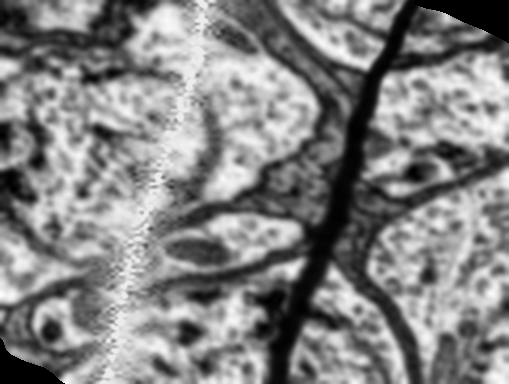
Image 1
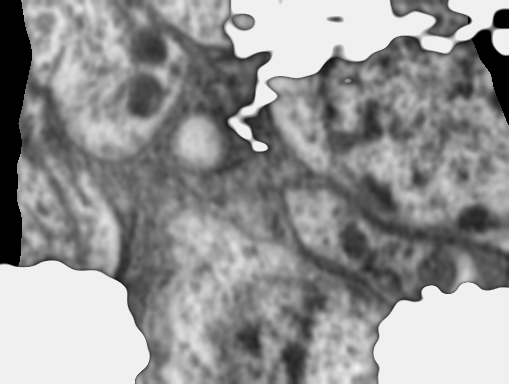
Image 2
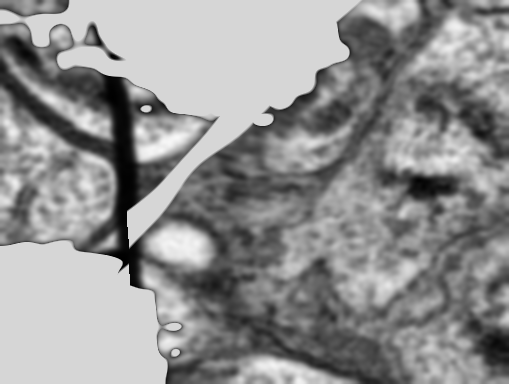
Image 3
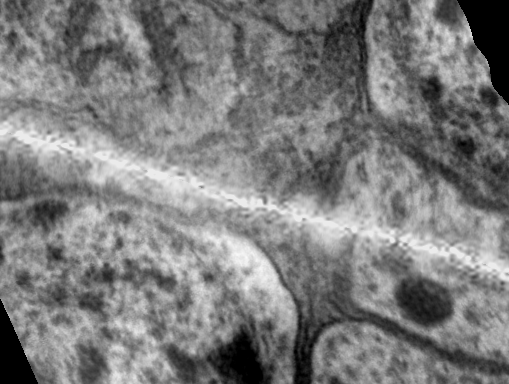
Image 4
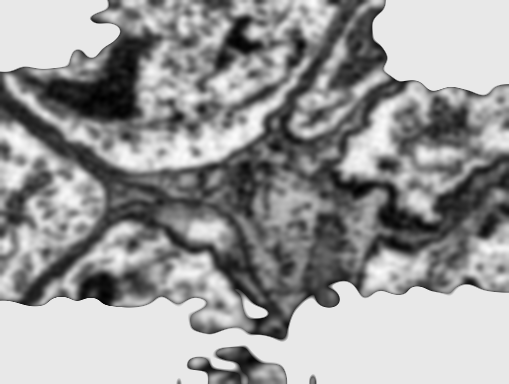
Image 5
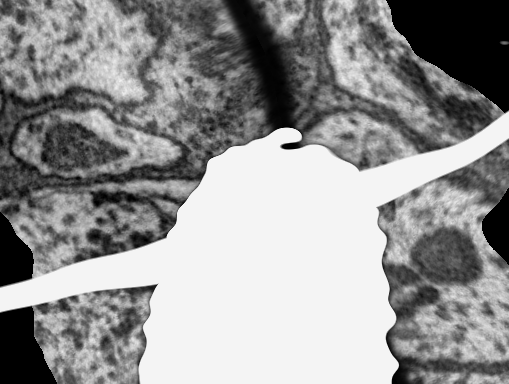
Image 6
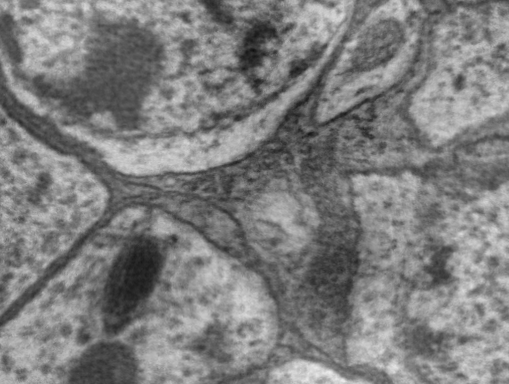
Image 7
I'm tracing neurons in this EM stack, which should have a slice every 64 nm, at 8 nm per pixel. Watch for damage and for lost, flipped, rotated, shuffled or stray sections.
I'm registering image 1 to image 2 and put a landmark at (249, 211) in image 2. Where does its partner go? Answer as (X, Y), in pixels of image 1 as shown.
(275, 180)

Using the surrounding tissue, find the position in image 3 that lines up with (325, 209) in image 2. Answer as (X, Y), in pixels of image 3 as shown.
(277, 144)

